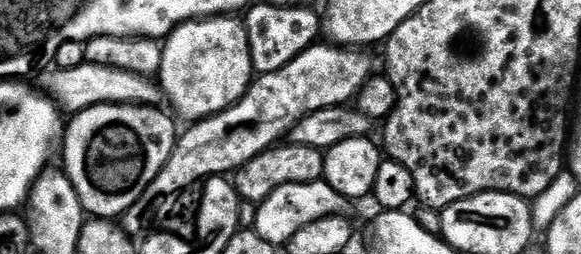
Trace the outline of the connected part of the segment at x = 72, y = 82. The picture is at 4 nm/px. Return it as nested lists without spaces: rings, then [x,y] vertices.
[[[85,61],[76,68],[64,68],[63,70],[50,68],[46,72],[47,74],[42,78],[42,86],[47,90],[45,93],[49,95],[59,111],[66,113],[67,110],[67,115],[70,116],[93,106],[107,104],[141,104],[157,107],[164,98],[157,81],[139,74],[120,72],[120,68],[104,68],[100,64]]]

